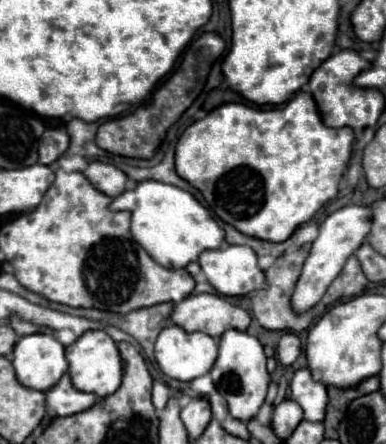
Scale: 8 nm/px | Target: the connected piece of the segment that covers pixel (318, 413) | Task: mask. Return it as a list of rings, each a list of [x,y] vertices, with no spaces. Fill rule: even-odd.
[[[302,367],[294,373],[290,383],[292,399],[302,407],[306,421],[322,421],[326,413],[326,385],[314,381],[312,371],[308,367]]]

